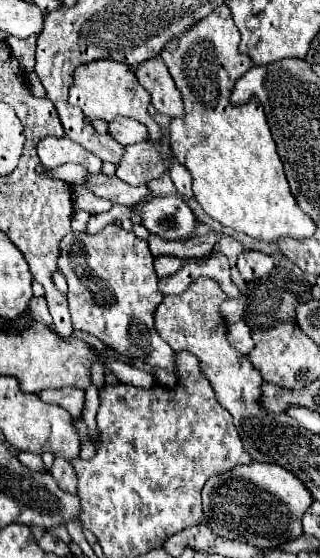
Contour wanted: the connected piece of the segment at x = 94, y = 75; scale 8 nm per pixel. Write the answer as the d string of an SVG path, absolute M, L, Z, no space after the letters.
M99 59L85 65L79 65L73 75L73 85L69 89L69 103L79 107L87 117L99 117L103 121L111 121L117 115L133 117L137 121L143 121L143 125L149 129L151 139L163 137L161 127L147 115L147 105L151 103L149 93L139 85L137 77L133 75L131 67L119 61Z

